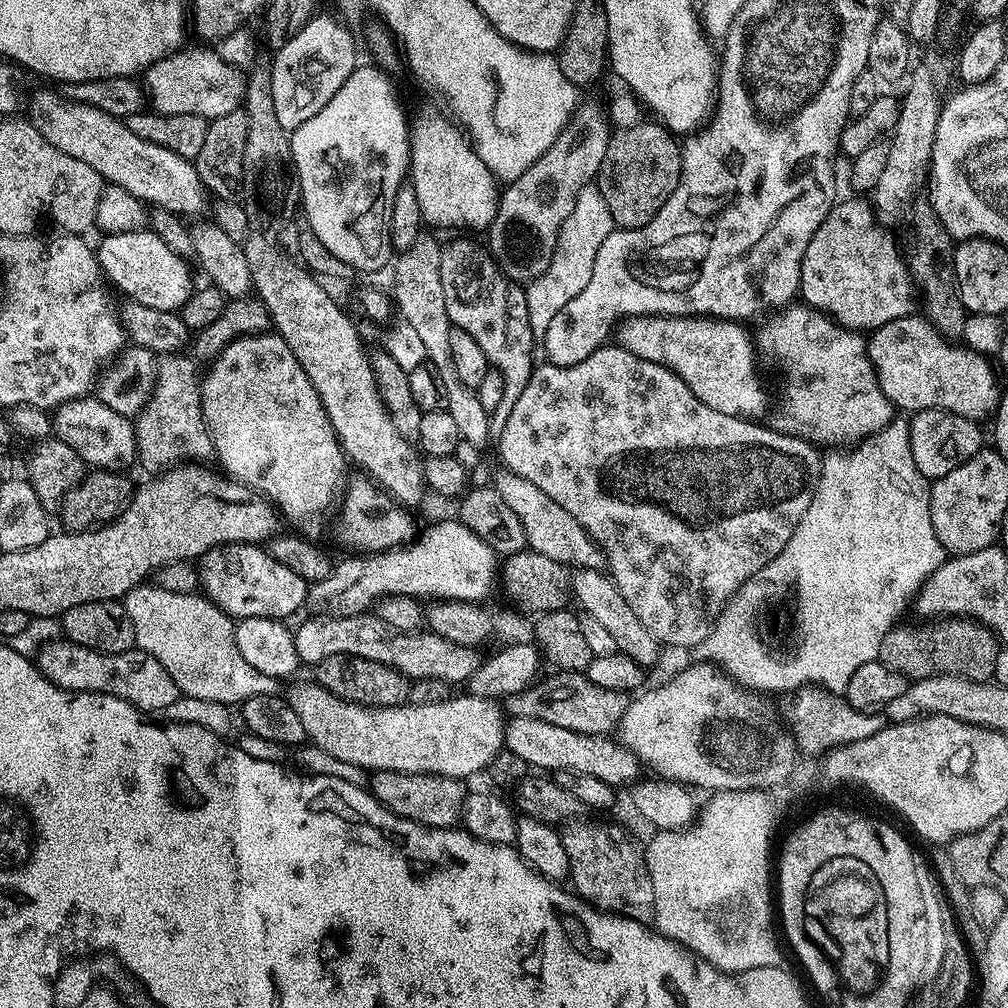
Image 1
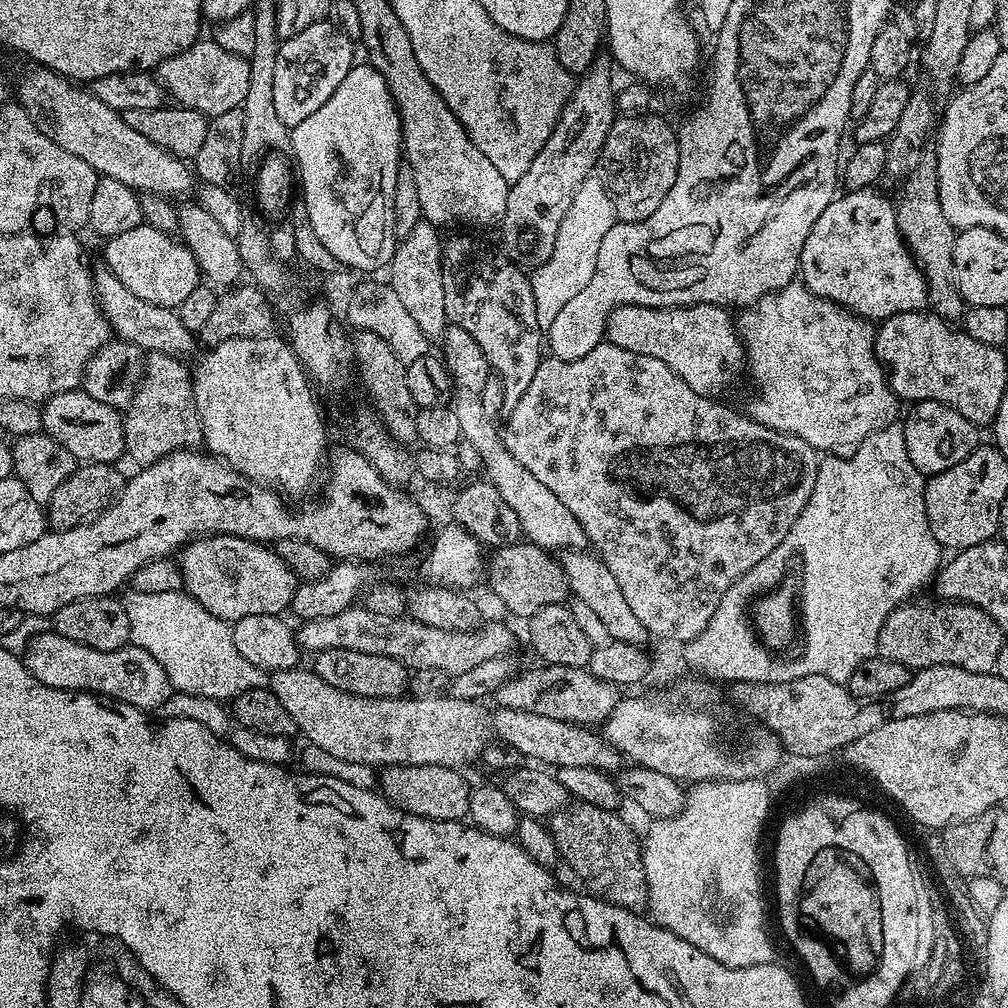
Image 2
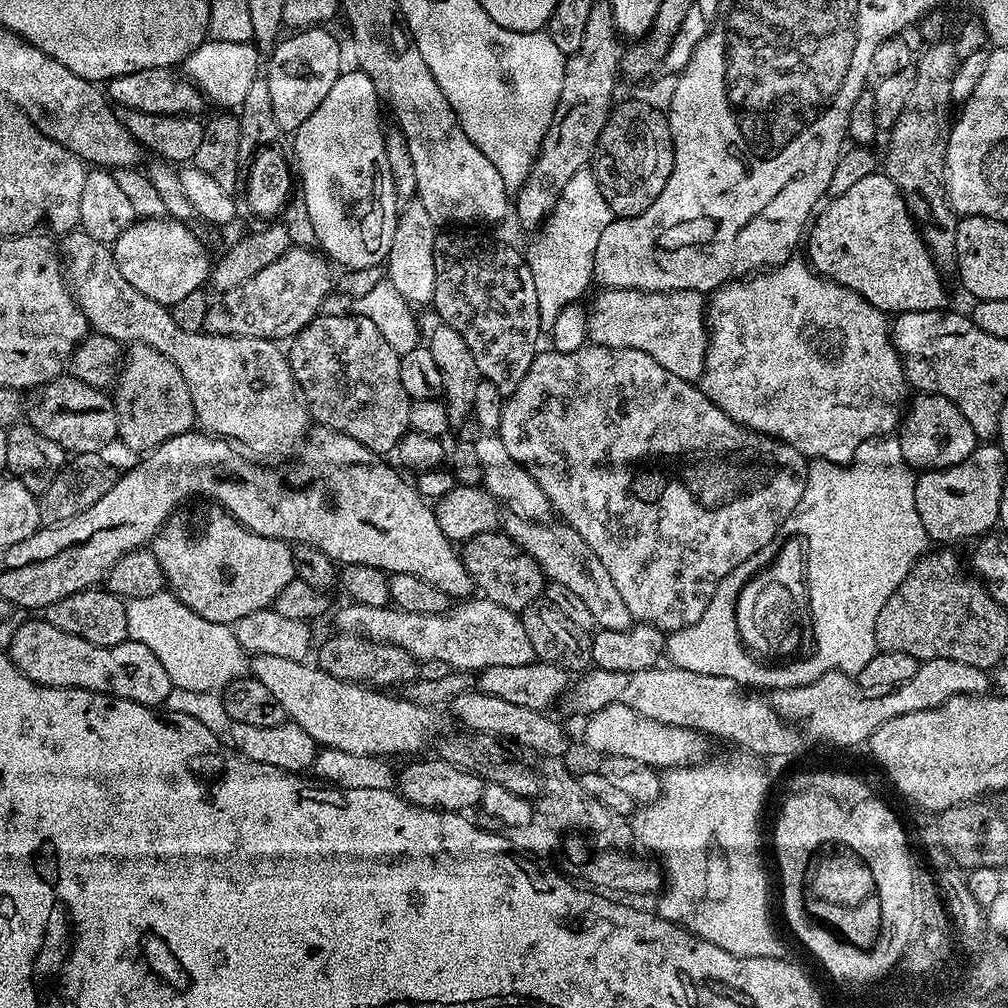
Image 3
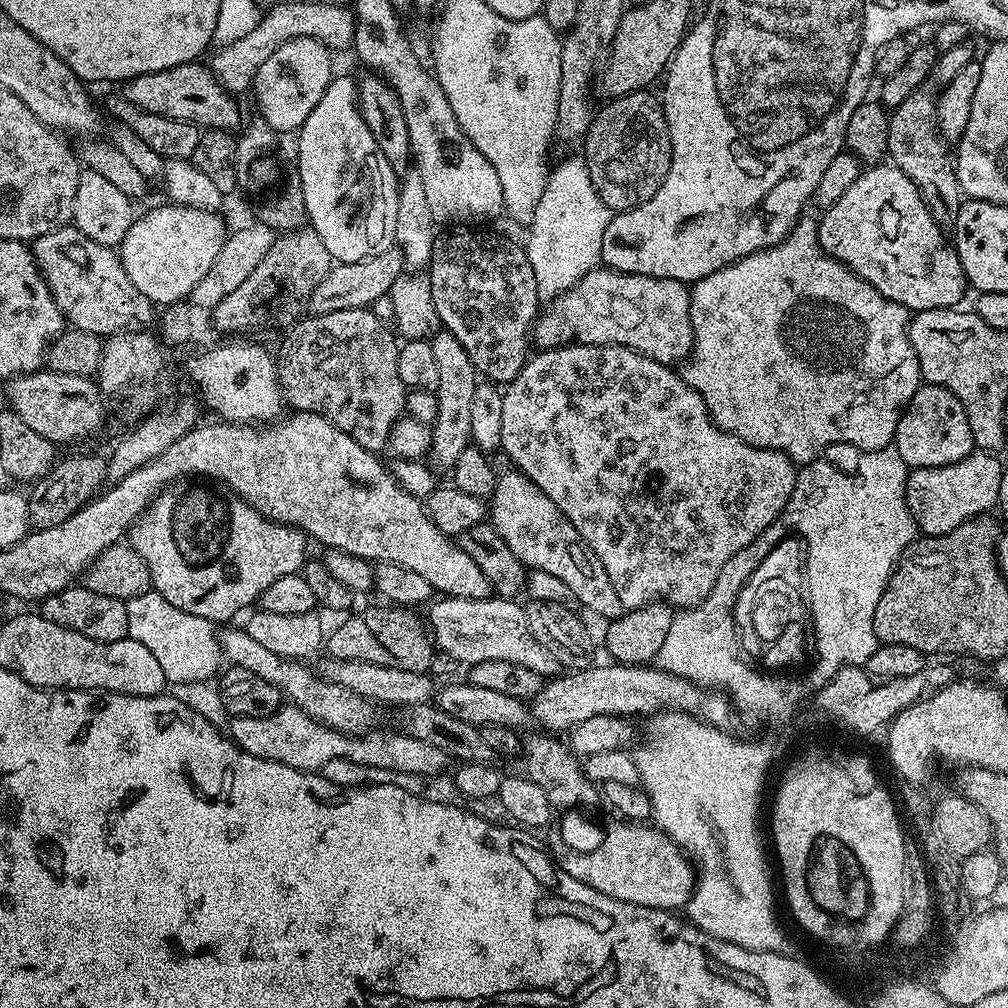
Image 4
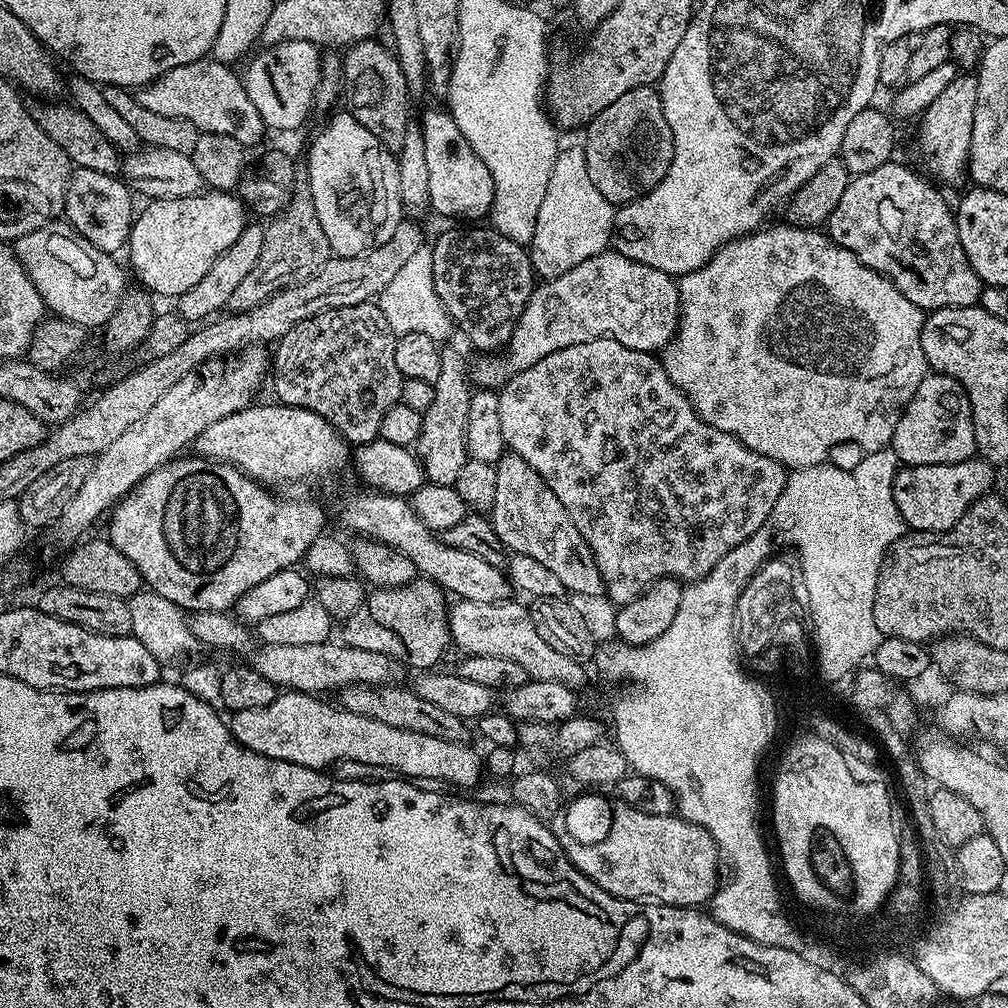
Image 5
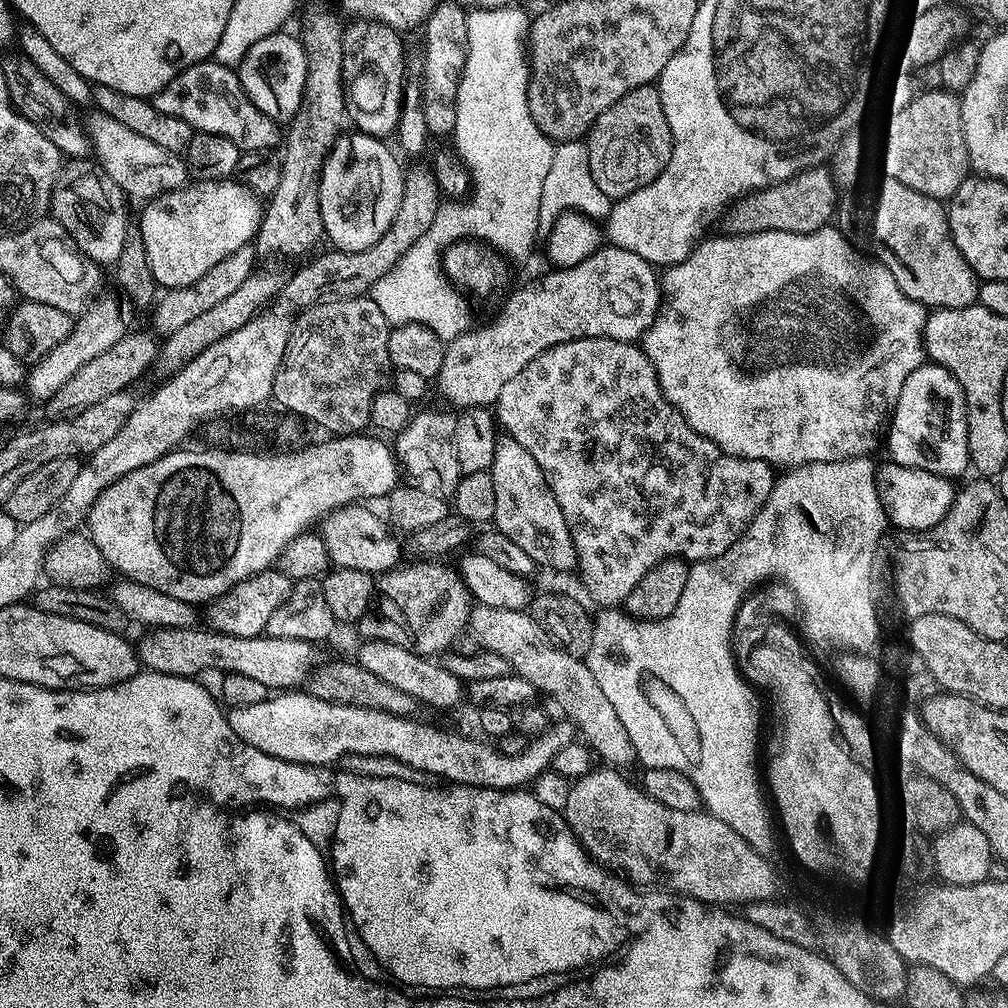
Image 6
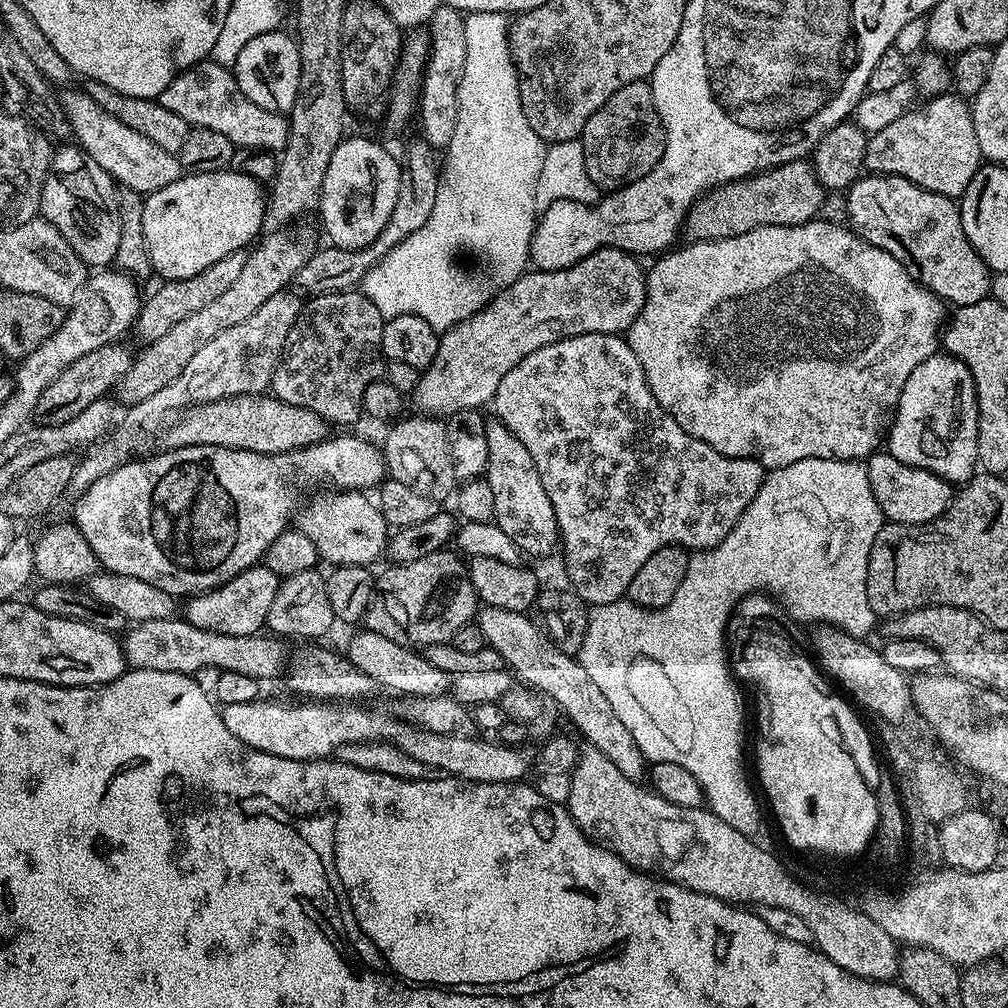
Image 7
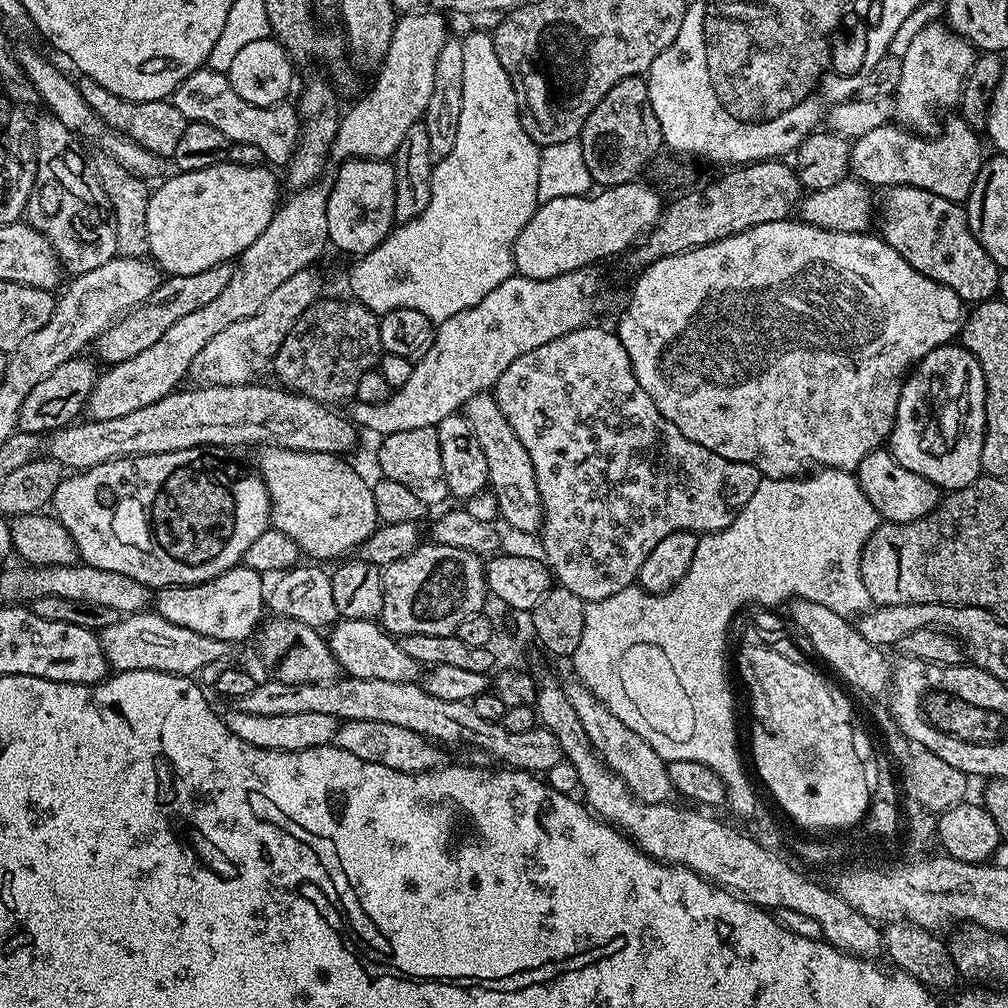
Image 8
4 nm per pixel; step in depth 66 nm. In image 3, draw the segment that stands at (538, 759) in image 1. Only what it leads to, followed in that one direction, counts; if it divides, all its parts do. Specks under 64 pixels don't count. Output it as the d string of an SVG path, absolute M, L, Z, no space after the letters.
M479 690L463 692L451 701L450 709L461 720L463 727L473 734L494 734L502 738L510 738L519 744L521 749L541 752L544 758L560 758L568 748L568 736L564 728L556 720L548 717L547 711L530 710L530 706L517 706L514 702L506 702L503 698L494 698L494 694L486 694Z

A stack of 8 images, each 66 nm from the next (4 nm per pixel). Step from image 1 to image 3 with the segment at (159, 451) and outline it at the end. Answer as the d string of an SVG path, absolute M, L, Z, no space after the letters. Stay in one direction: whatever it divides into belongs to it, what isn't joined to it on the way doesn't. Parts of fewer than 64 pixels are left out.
M139 342L133 343L132 348L123 353L122 363L111 393L112 403L116 405L116 430L119 443L124 443L136 454L147 454L155 450L162 442L174 438L183 432L193 431L196 424L194 402L190 398L190 390L186 386L186 378L173 369L171 362L158 350Z

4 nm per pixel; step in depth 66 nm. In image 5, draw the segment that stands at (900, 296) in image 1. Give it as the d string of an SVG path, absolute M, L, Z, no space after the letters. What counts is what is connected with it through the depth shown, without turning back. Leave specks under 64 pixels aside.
M896 163L883 164L878 170L870 170L870 174L849 179L842 199L834 206L834 214L830 214L826 235L838 246L853 252L867 268L888 277L914 306L925 310L973 307L980 299L982 285L974 266L970 266L966 258L966 250L962 250L953 205L944 201L935 183L911 172L906 165Z

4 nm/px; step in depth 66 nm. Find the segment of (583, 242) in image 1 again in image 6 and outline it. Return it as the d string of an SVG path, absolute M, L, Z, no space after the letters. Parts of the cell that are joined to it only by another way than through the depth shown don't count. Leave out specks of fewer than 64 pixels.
M583 139L557 143L552 150L546 183L542 186L541 229L550 229L565 214L579 214L592 222L603 221L612 206L613 201L609 200L606 194L602 194L602 190L598 190L598 185L594 182L594 174L590 174L587 143Z

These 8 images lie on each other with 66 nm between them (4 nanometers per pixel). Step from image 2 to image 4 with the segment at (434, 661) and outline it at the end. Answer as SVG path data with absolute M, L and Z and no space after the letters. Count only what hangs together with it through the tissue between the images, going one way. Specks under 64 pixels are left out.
M444 596L438 600L427 609L429 612L426 624L435 647L450 654L450 658L454 658L457 665L514 662L518 666L526 666L526 670L534 670L534 674L545 678L555 677L561 671L559 664L561 661L557 653L542 642L538 642L538 638L534 638L530 630L528 613L521 605L520 608L516 605L515 599L467 600L457 596Z

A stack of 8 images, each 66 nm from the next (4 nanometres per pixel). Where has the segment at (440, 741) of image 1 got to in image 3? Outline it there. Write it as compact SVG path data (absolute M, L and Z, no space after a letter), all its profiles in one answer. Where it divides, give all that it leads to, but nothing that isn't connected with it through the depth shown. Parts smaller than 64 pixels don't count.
M258 654L251 657L250 674L255 680L262 682L262 686L266 686L266 690L270 690L274 698L278 698L285 717L291 723L302 726L302 730L306 730L306 734L310 734L310 738L314 738L317 745L342 750L346 754L393 758L392 756L398 755L399 752L416 752L427 746L428 739L436 728L435 722L432 721L433 709L418 706L399 695L388 696L392 694L372 686L334 678L312 662L277 658L274 654Z

